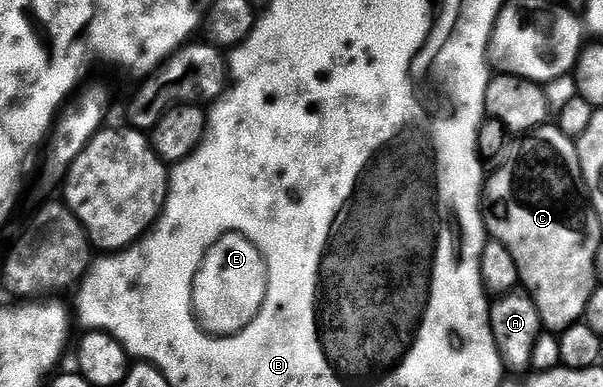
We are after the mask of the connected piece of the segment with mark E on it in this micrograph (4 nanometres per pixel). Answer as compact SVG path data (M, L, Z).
M238 228L218 232L210 240L210 248L206 248L206 256L202 256L202 276L194 276L194 320L202 320L202 324L214 320L210 336L238 336L238 332L246 332L266 309L270 284L262 280L262 272L266 272L266 256L246 232L238 232Z

